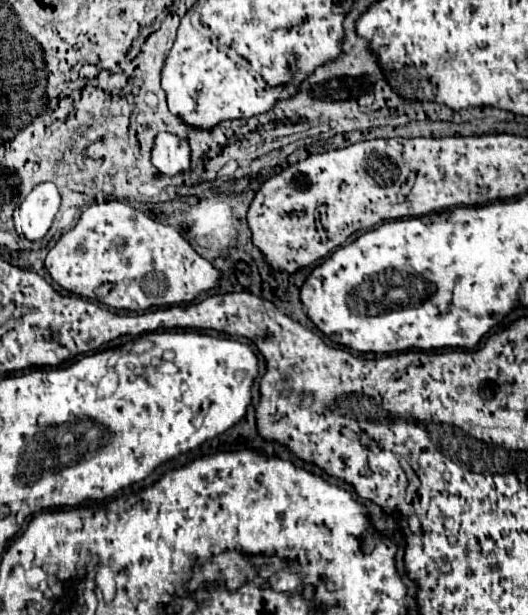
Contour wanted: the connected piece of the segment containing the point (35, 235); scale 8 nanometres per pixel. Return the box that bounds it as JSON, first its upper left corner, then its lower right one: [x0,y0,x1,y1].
[18,182,60,240]

